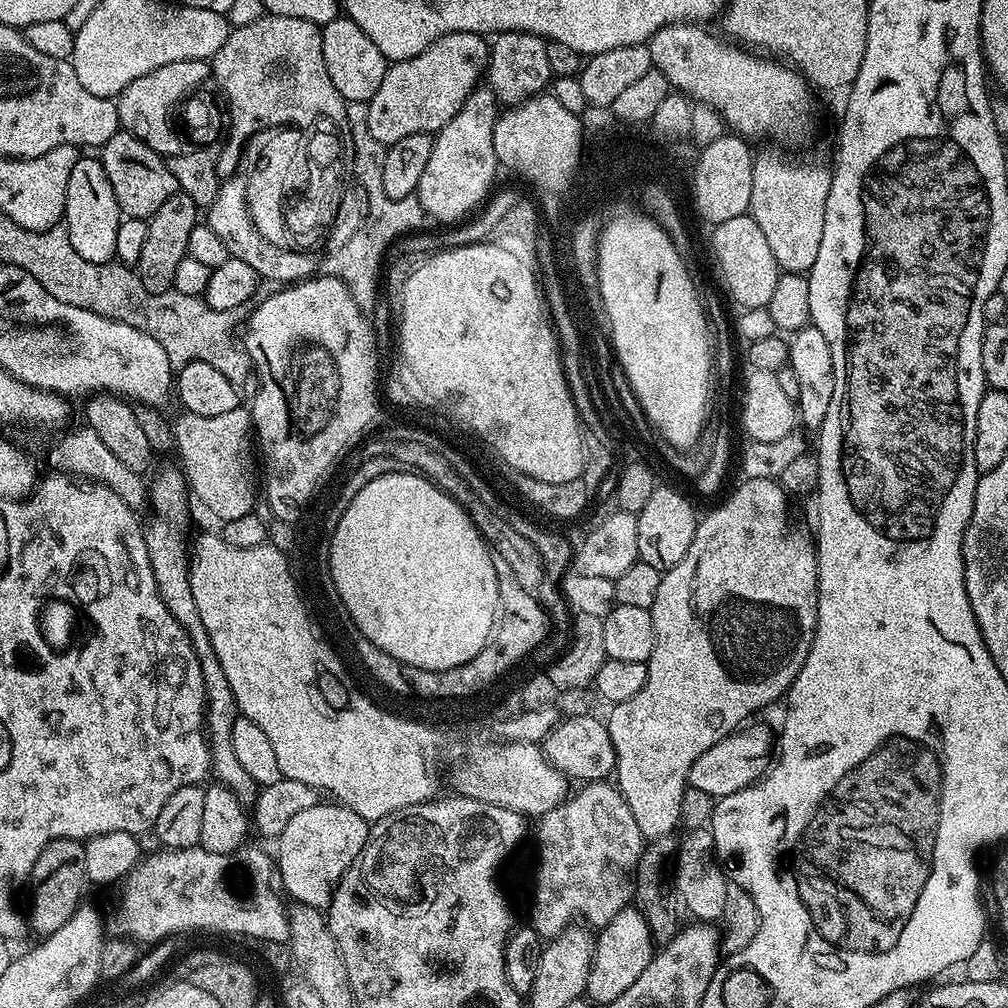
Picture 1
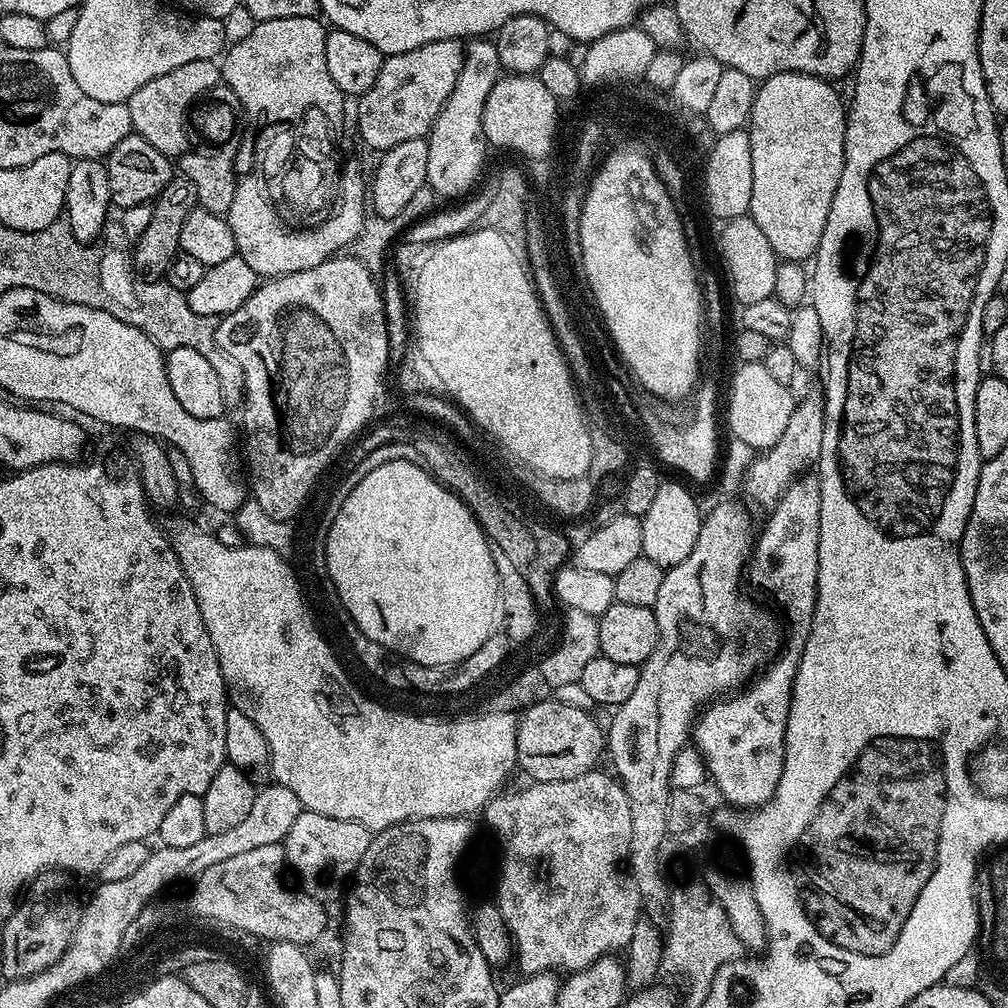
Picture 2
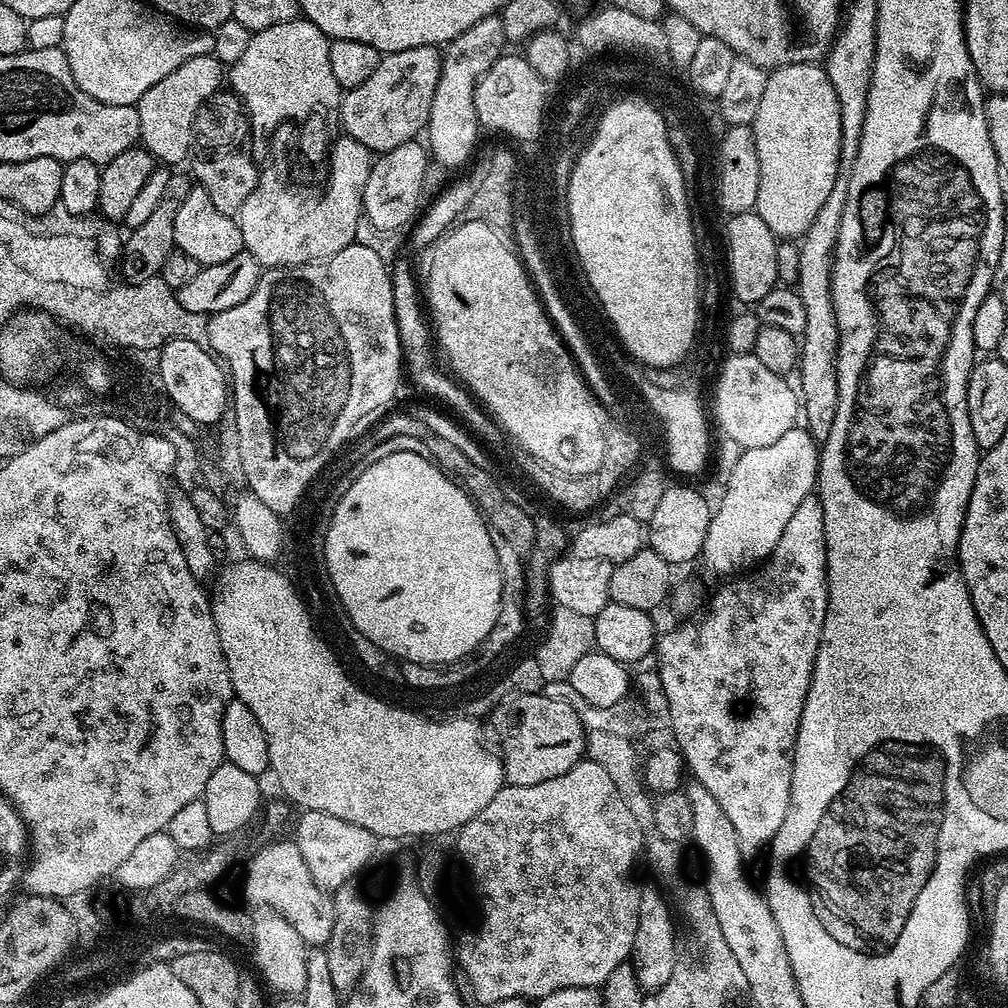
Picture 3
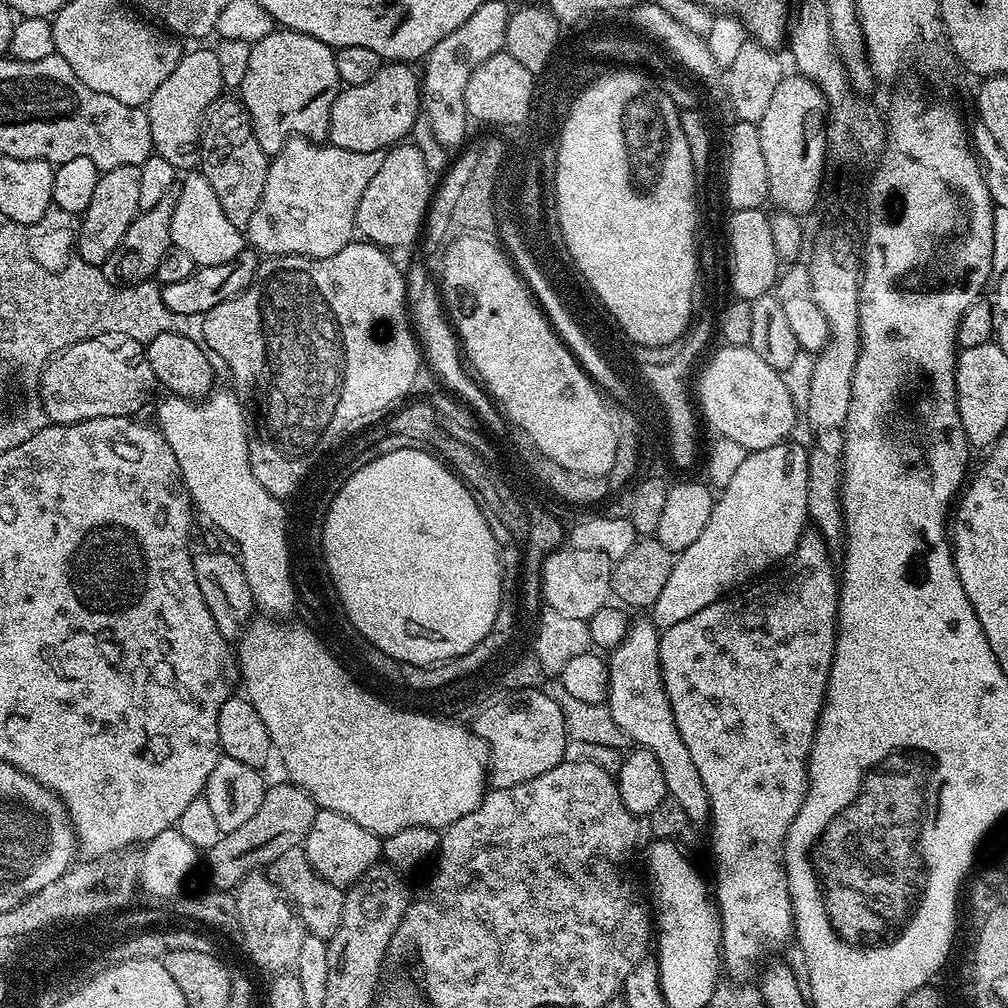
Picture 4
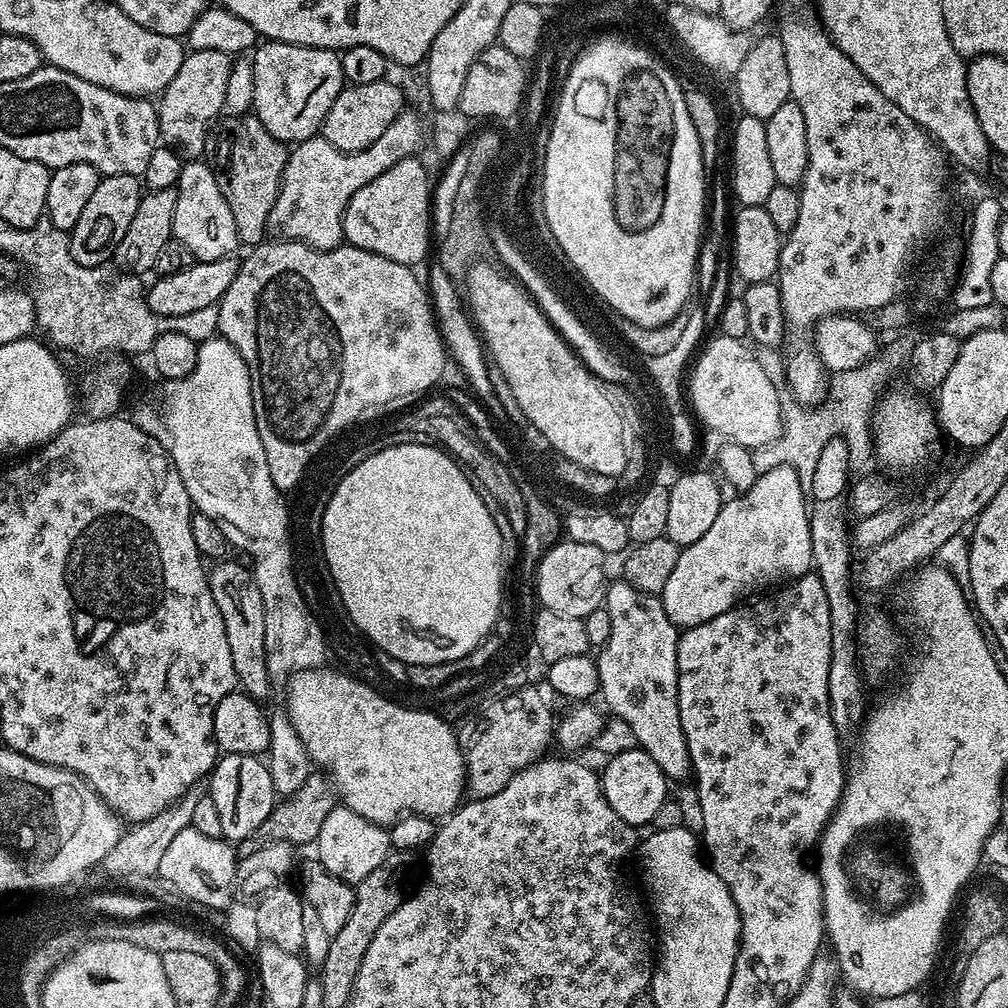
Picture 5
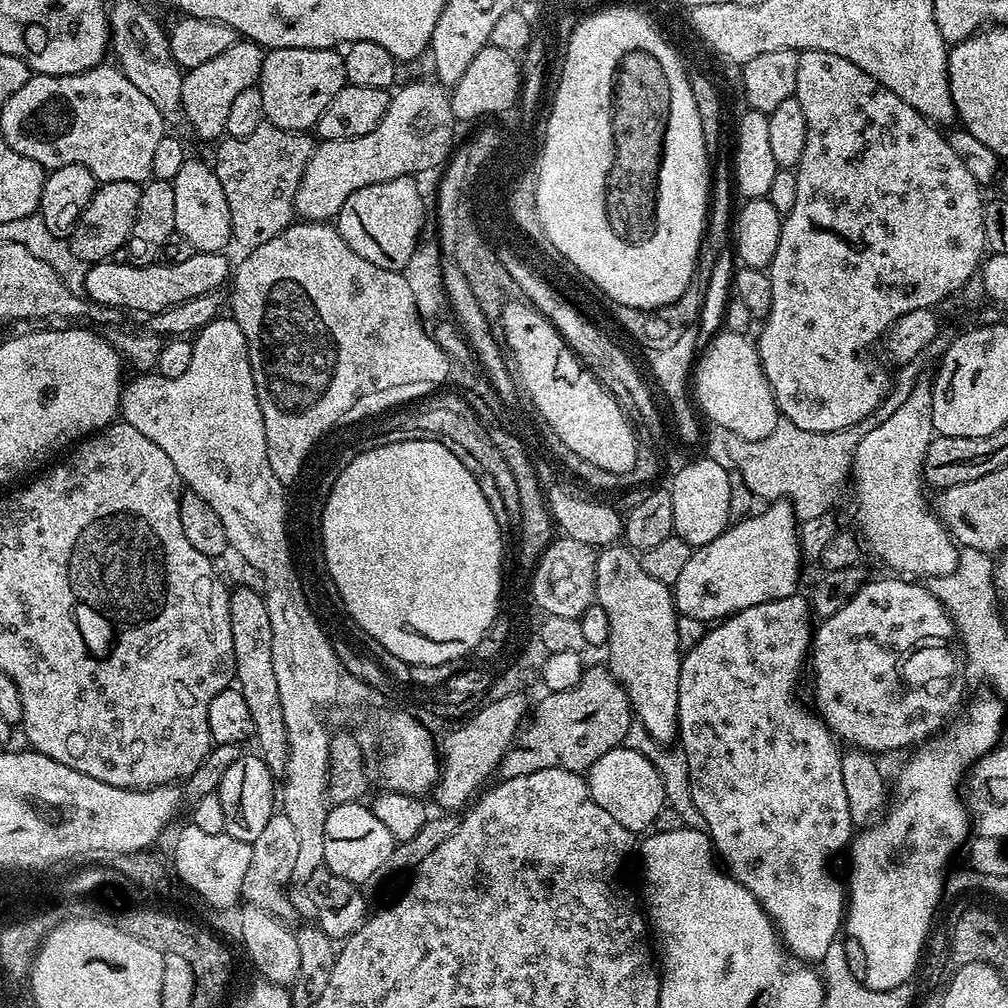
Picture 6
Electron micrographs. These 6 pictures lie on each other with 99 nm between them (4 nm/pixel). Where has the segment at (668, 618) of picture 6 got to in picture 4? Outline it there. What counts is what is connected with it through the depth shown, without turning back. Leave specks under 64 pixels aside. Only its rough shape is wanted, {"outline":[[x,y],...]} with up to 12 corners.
{"outline":[[633,619],[607,657],[606,707],[662,766],[669,796],[709,823],[706,786],[678,734],[661,629]]}

